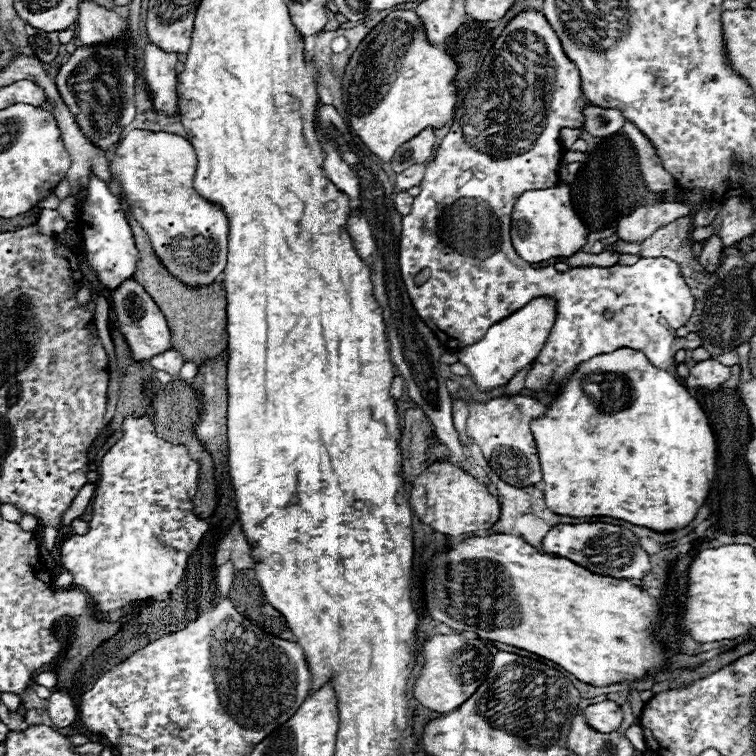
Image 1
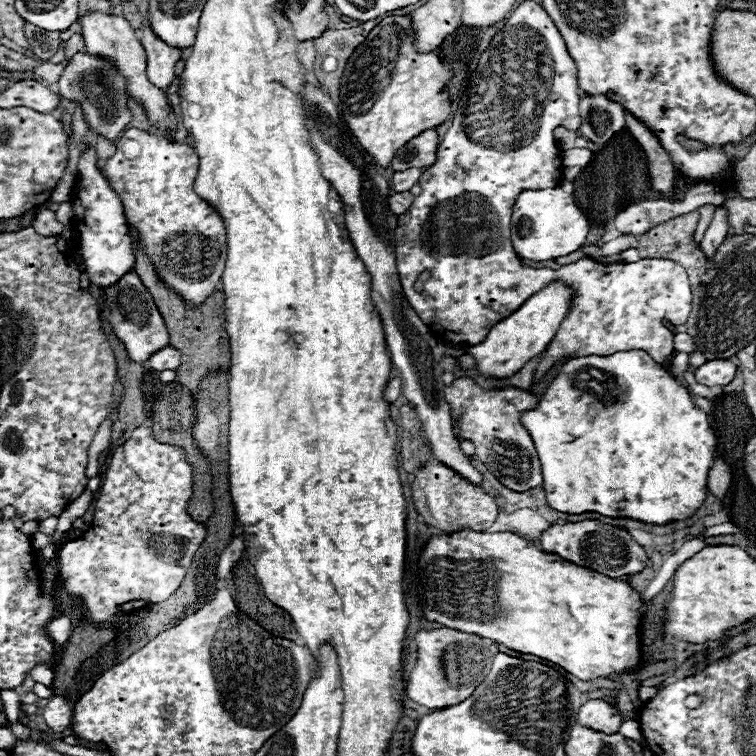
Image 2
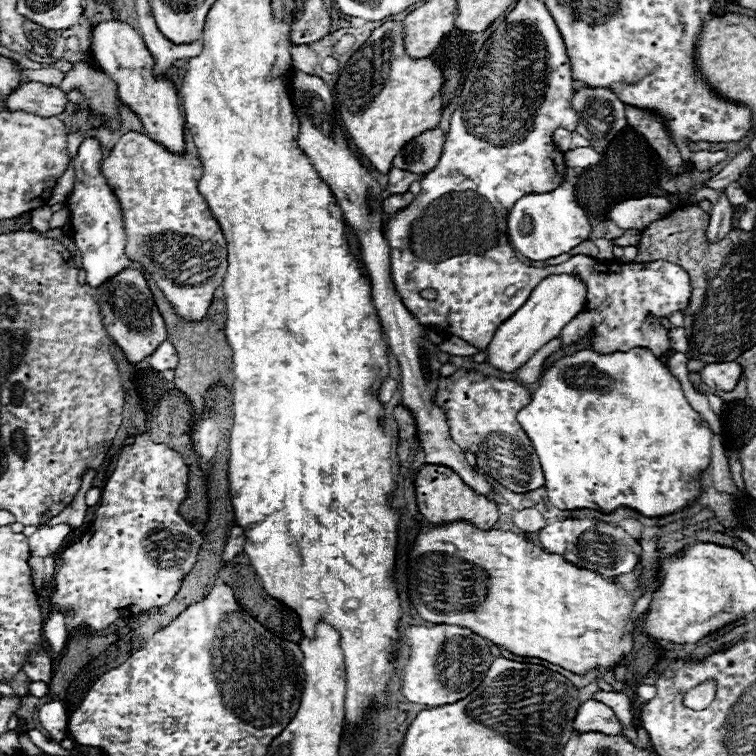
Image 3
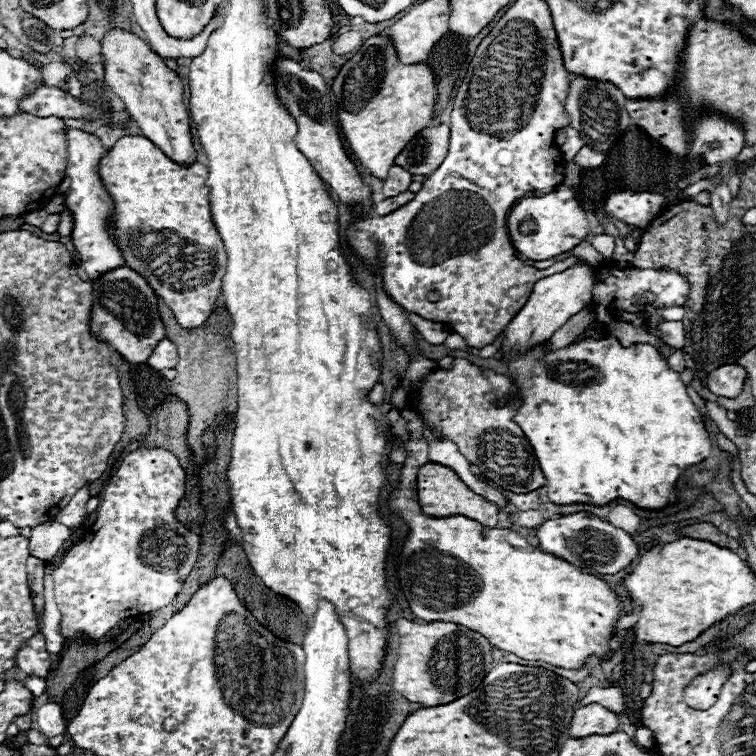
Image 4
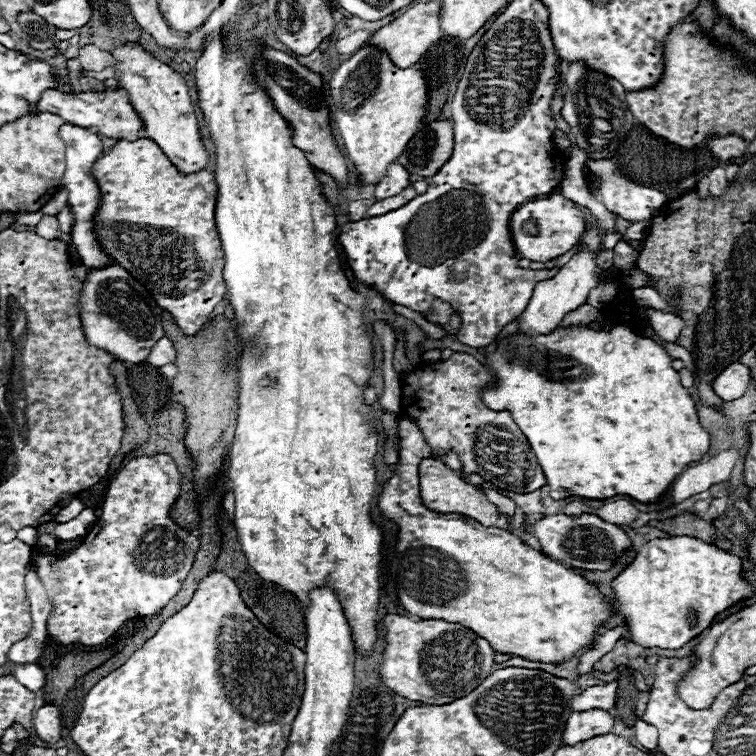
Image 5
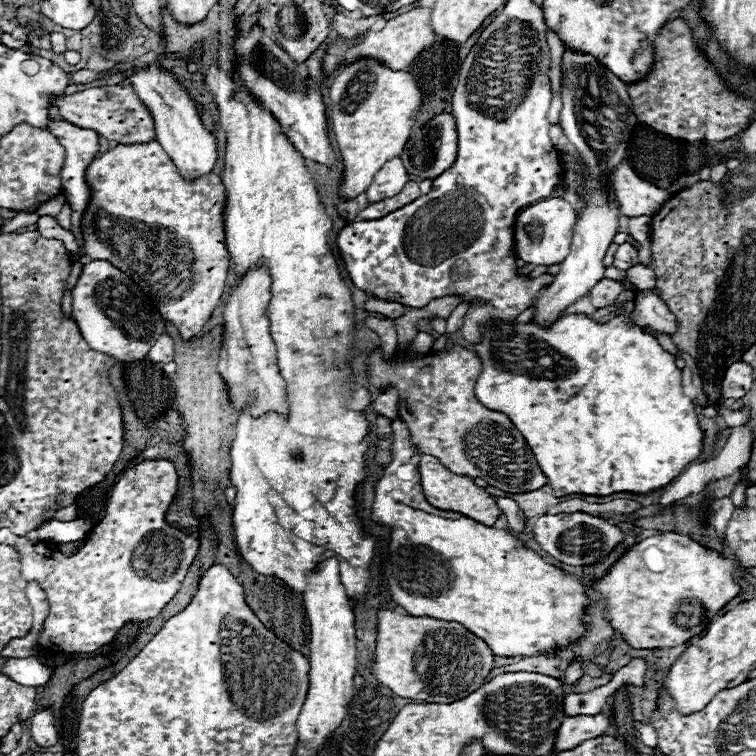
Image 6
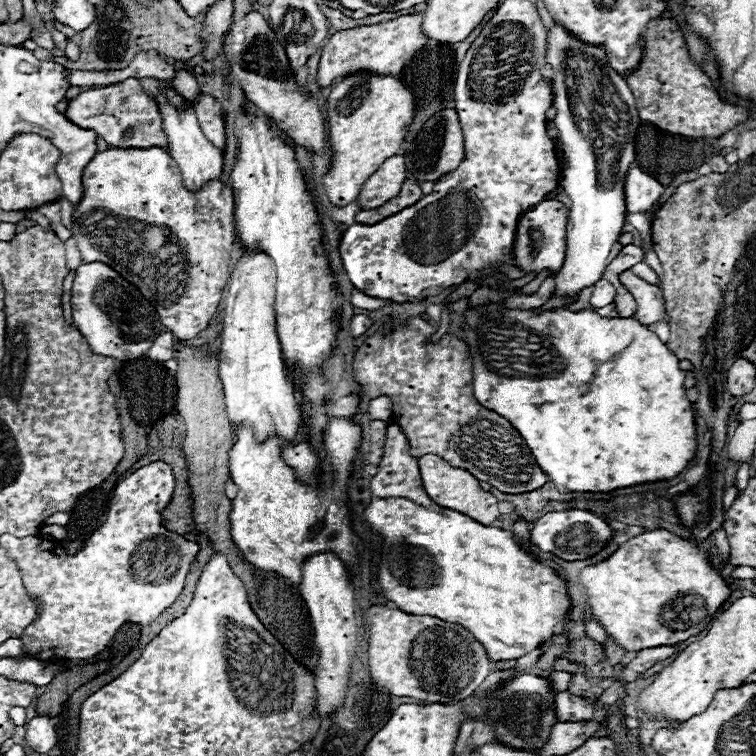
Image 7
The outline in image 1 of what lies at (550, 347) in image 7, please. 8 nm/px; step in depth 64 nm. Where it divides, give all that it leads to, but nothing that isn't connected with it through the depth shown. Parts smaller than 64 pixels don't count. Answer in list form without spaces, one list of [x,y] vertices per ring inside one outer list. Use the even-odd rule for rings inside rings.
[[[620,348],[612,354],[600,354],[586,362],[580,362],[576,366],[576,370],[564,380],[562,390],[548,404],[546,416],[534,418],[530,422],[530,430],[536,440],[536,448],[538,448],[538,456],[540,456],[542,480],[546,484],[544,486],[546,504],[556,514],[562,514],[562,516],[610,516],[610,518],[632,522],[636,526],[652,528],[656,532],[664,532],[664,530],[684,528],[688,522],[692,522],[694,516],[698,514],[700,506],[704,504],[704,500],[710,494],[710,480],[714,478],[714,472],[716,472],[716,440],[714,440],[714,432],[710,428],[708,416],[700,408],[700,404],[690,396],[686,386],[680,380],[676,380],[672,374],[668,374],[666,370],[660,370],[654,364],[650,364],[650,360],[646,358],[644,352]]]

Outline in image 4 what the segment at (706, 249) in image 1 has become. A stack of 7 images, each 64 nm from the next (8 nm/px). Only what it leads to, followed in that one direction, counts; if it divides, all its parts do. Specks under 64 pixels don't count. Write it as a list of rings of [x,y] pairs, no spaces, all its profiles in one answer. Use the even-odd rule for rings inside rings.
[[[716,174],[716,176],[712,176],[712,180],[718,180],[718,184],[714,186],[714,190],[710,192],[710,204],[712,204],[712,208],[714,208],[714,214],[716,214],[716,220],[720,222],[720,224],[724,224],[726,222],[726,216],[728,216],[728,202],[730,202],[730,190],[728,190],[728,186],[726,184],[722,184],[720,182],[720,174]]]

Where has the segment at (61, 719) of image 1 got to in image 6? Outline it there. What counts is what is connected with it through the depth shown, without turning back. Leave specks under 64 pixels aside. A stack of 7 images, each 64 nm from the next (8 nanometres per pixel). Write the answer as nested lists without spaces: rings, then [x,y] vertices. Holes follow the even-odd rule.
[[[40,710],[30,718],[28,726],[30,738],[40,746],[40,748],[50,748],[58,742],[58,732],[54,728],[54,714],[52,710]]]

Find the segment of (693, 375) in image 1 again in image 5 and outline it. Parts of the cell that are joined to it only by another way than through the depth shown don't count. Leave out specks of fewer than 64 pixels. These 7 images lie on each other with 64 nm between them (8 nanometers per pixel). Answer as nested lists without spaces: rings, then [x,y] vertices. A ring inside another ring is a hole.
[[[736,362],[736,364],[730,364],[714,382],[714,392],[730,402],[730,400],[736,400],[740,396],[746,394],[748,386],[752,382],[752,372],[748,366]]]

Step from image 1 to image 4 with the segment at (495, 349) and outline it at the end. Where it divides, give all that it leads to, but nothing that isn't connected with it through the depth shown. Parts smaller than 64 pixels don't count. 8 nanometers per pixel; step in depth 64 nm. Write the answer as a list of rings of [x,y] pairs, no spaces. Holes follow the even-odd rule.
[[[580,260],[578,264],[570,266],[564,272],[538,280],[524,308],[506,326],[506,336],[502,340],[502,352],[508,352],[510,348],[526,350],[538,342],[548,340],[570,316],[574,316],[586,304],[592,302],[592,286],[594,286],[594,272],[586,260]]]

